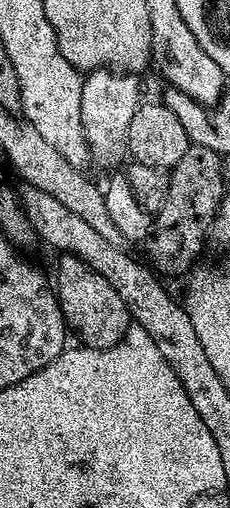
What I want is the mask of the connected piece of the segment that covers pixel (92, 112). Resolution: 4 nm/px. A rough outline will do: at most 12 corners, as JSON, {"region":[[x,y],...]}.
{"region":[[136,74],[83,78],[83,133],[94,164],[126,162]]}

